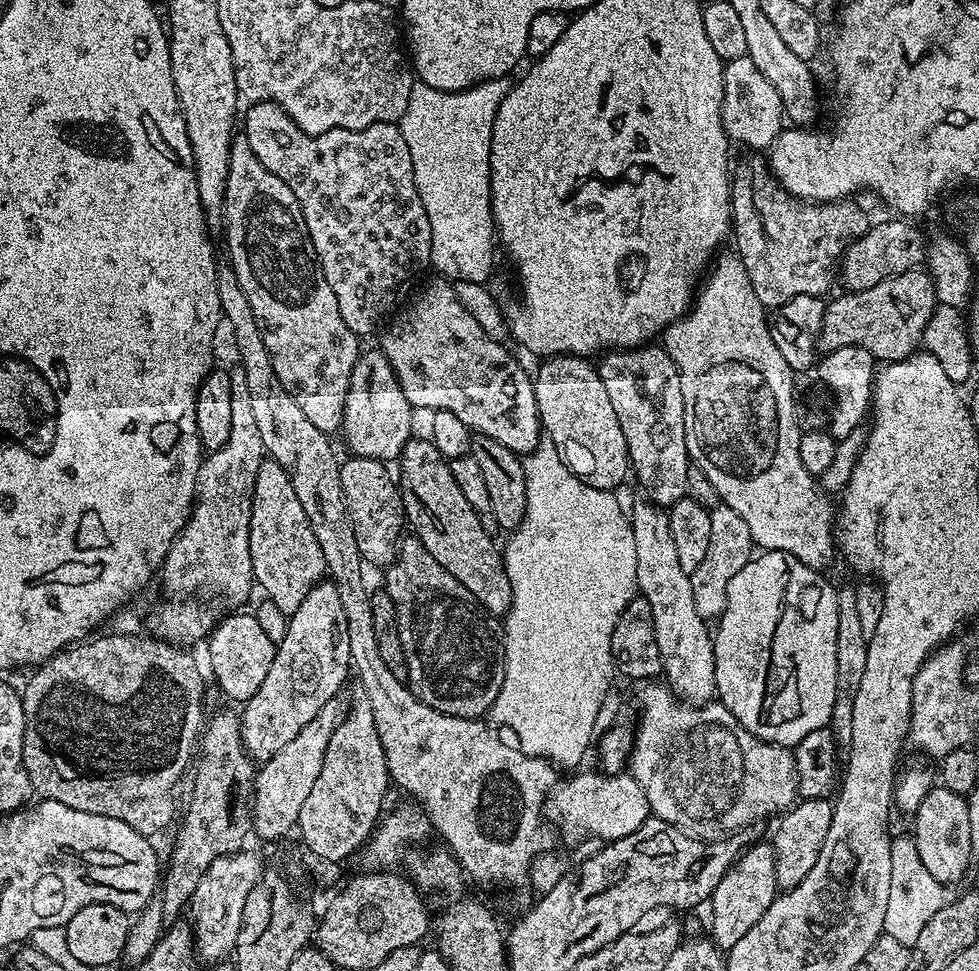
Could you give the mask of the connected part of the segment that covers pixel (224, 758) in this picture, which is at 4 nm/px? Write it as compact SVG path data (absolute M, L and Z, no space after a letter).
M235 711L220 712L211 720L212 717L198 740L198 759L191 773L192 797L188 800L188 809L185 812L183 809L180 829L176 832L176 845L172 848L172 857L166 860L162 876L162 907L164 922L168 926L179 921L176 919L180 911L183 908L185 911L189 905L206 870L210 870L218 858L241 851L245 847L244 839L248 832L250 836L253 831L249 797L256 783L258 768L244 749L240 717Z

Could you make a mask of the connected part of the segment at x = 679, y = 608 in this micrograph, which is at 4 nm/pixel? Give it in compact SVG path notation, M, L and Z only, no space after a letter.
M647 498L639 499L632 508L630 504L634 554L638 558L636 587L639 595L650 602L650 614L654 614L654 638L664 663L663 679L683 703L693 706L713 703L717 699L713 633L694 604L690 573L678 563L667 511Z

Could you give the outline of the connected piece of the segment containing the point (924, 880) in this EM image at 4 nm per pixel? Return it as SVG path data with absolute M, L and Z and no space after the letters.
M908 834L893 835L890 846L890 899L886 902L883 932L909 946L918 942L918 934L922 934L926 922L930 922L930 918L948 904L948 892L949 885L938 882L922 864L913 837Z

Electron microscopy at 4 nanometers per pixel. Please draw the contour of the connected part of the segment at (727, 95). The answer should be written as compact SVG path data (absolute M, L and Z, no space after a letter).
M748 56L734 58L724 65L724 93L722 94L722 126L724 133L733 145L744 144L748 150L768 150L772 143L780 137L786 124L782 98L778 98L778 90L770 86L770 82L750 62Z

